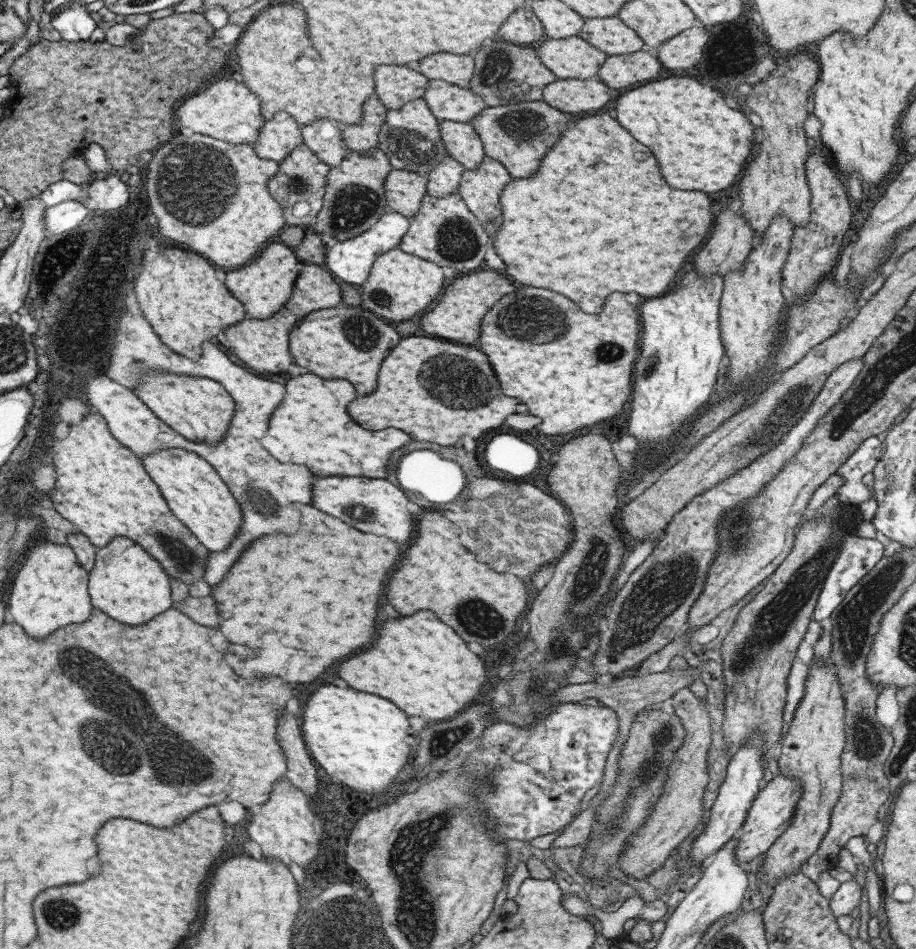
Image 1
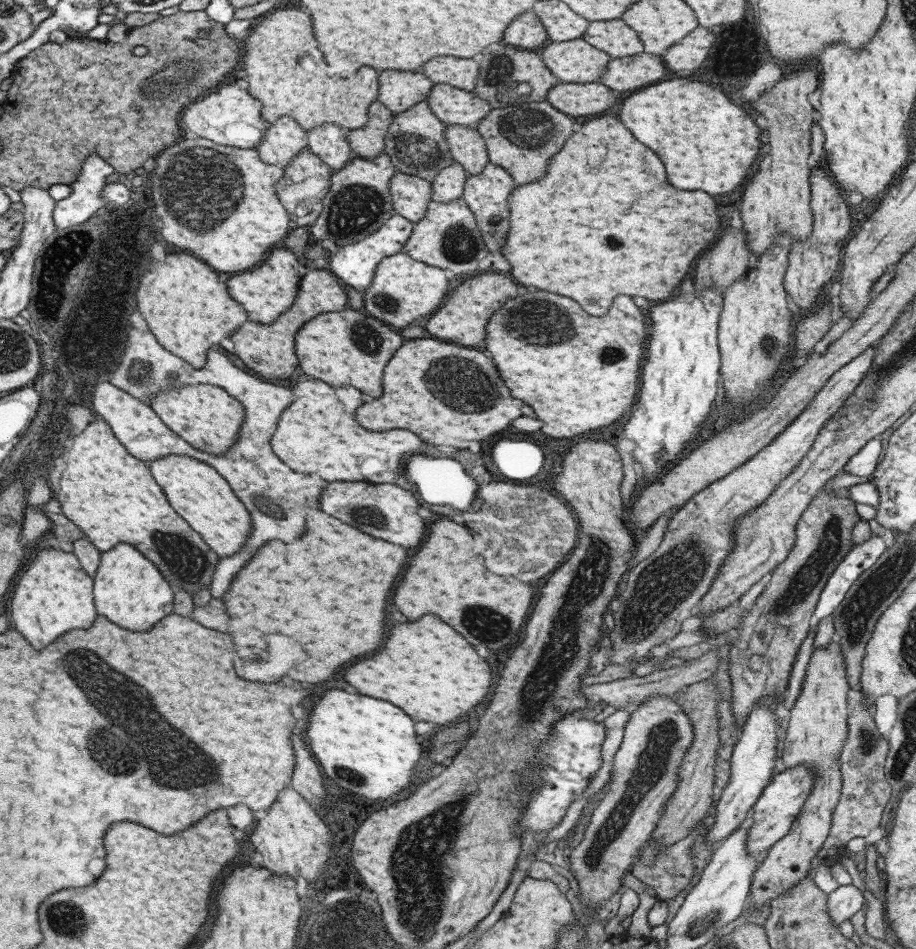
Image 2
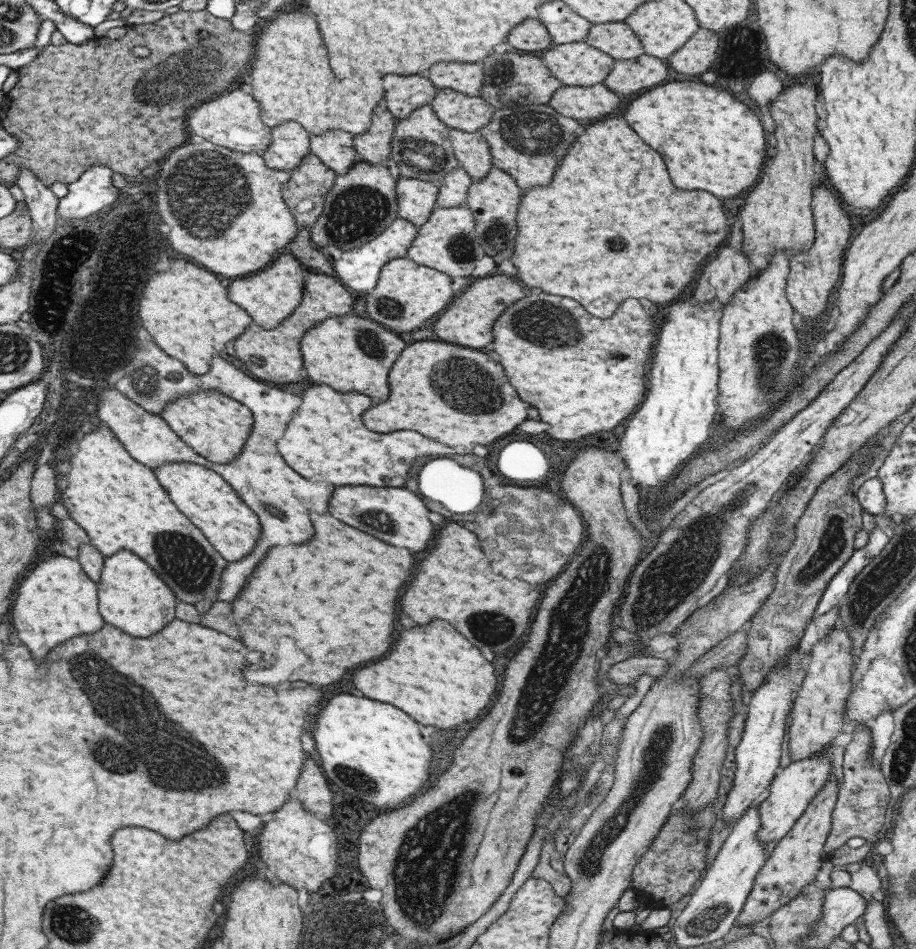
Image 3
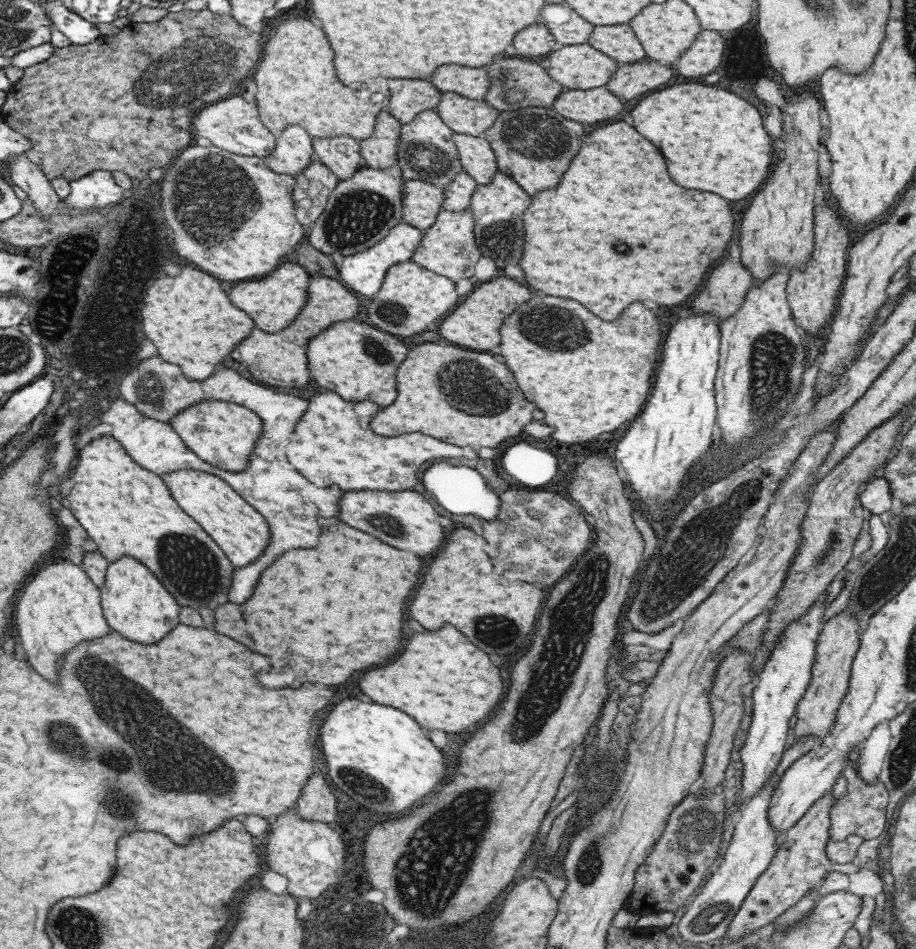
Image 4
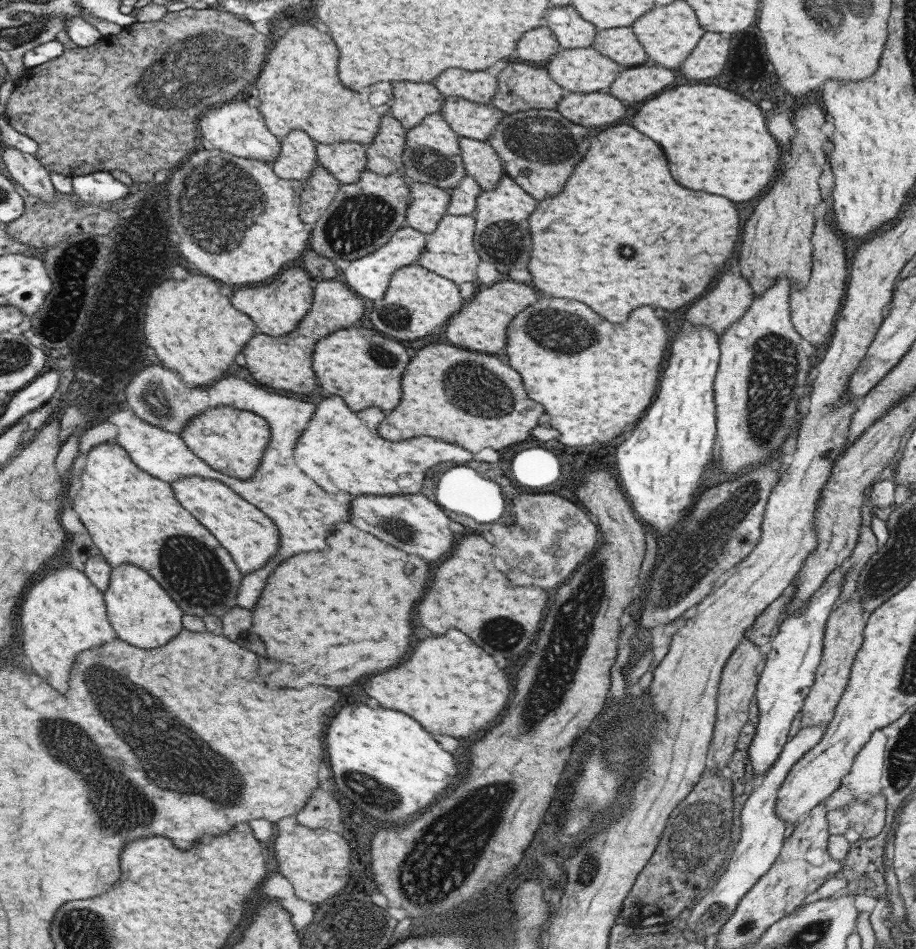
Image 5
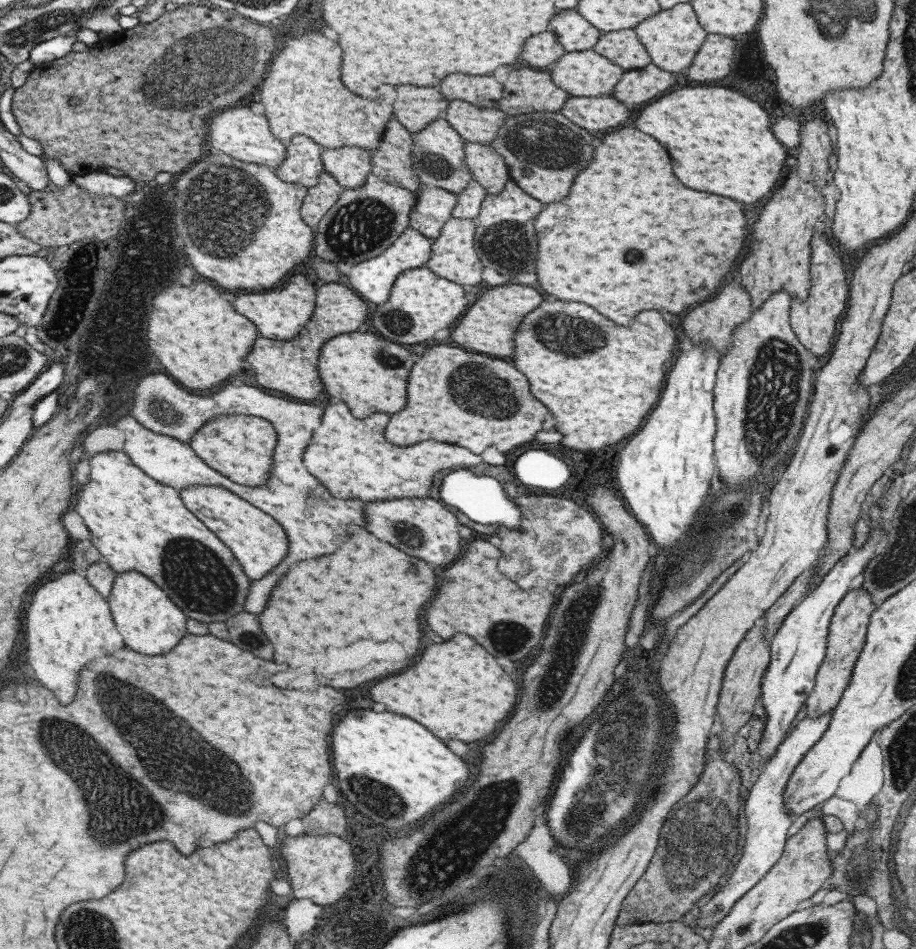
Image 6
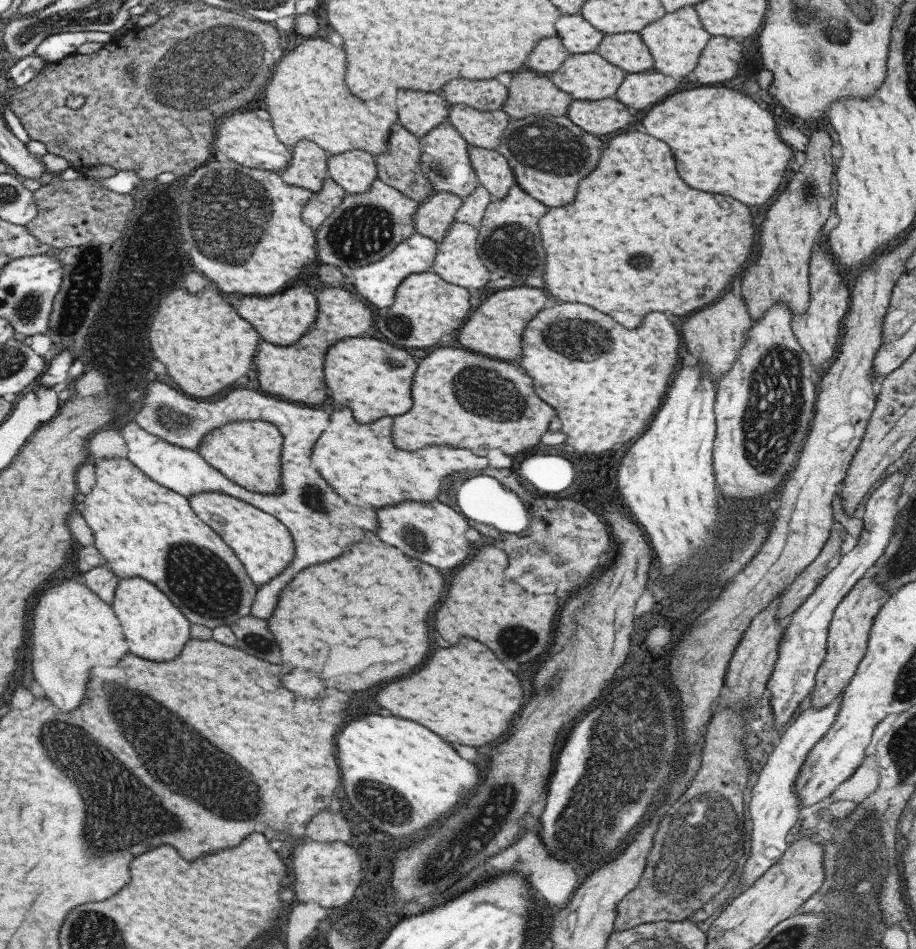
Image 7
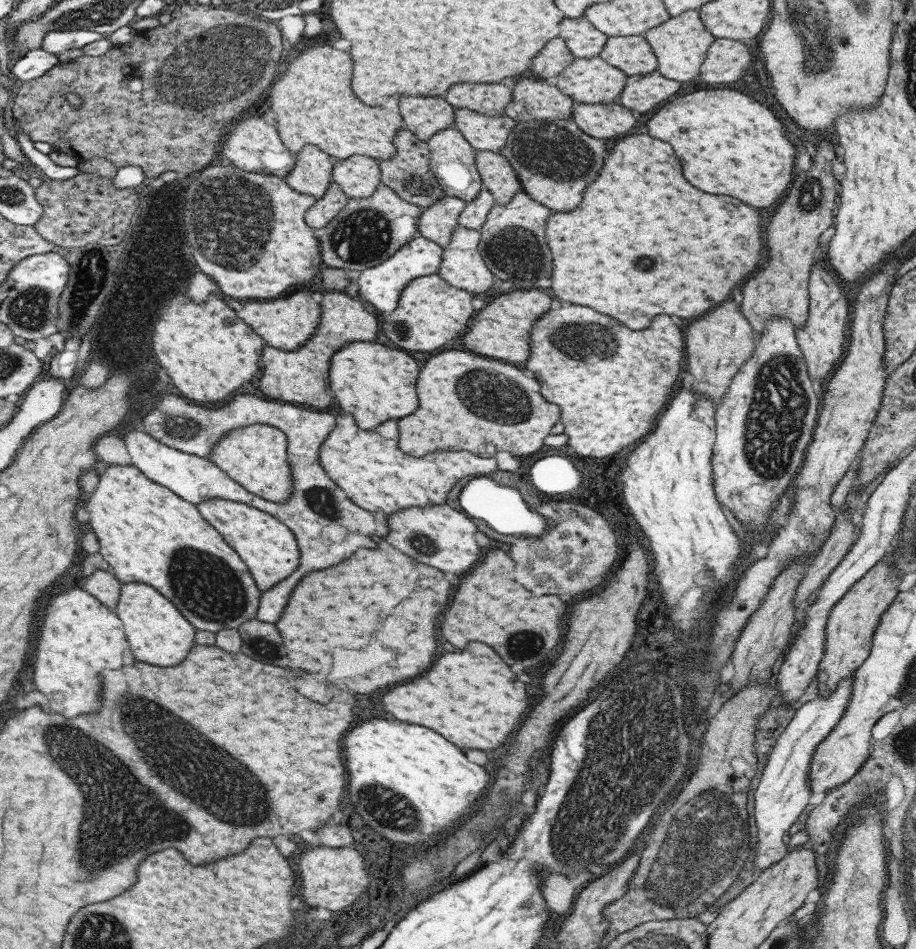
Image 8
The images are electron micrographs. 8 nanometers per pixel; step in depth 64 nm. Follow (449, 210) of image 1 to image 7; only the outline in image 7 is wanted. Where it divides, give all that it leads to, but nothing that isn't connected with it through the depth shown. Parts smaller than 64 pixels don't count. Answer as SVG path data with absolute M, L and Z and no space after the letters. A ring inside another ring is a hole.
M453 220L446 230L445 236L441 242L436 243L436 253L434 256L432 270L437 277L459 286L460 288L477 291L483 291L489 281L489 272L481 263L480 255L476 253L476 226L466 225L462 222Z

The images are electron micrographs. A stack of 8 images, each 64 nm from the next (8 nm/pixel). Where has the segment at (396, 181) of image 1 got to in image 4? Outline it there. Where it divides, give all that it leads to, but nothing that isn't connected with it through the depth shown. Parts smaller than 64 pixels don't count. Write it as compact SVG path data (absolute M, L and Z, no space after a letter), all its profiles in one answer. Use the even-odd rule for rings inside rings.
M402 182L402 221L424 231L433 224L443 198L442 188L428 182Z

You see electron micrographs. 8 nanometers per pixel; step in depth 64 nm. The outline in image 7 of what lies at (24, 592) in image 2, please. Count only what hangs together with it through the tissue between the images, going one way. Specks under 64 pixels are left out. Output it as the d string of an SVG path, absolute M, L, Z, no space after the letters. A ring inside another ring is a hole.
M69 578L45 588L37 596L31 616L31 672L45 696L53 700L61 712L75 710L77 704L83 704L81 698L84 698L83 690L92 666L113 666L129 653L110 605L79 580Z

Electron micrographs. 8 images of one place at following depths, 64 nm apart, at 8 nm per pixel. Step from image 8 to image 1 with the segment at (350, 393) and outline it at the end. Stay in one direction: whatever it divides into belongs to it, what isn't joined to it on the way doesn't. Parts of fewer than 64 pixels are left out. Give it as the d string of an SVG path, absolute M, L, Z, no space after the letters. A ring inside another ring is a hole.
M339 305L307 313L288 332L288 349L292 362L326 379L343 379L351 383L357 395L369 396L376 389L377 371L385 355L400 339L394 327L363 306Z

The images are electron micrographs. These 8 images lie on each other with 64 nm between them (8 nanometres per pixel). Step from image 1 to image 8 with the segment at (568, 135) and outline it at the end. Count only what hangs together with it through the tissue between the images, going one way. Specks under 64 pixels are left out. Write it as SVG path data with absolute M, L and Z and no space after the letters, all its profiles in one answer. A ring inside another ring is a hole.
M634 133L617 139L609 148L595 182L585 186L577 208L563 214L553 212L546 220L545 238L551 252L549 280L553 294L559 300L589 306L599 314L613 316L615 321L627 324L630 330L647 328L651 316L657 314L696 319L699 316L693 316L695 312L707 312L715 304L721 304L763 258L757 212L735 198L703 194L693 188L681 176L681 164L671 146L657 142L647 134ZM681 256L691 258L691 266L695 268L681 268ZM623 316L641 316L645 326Z

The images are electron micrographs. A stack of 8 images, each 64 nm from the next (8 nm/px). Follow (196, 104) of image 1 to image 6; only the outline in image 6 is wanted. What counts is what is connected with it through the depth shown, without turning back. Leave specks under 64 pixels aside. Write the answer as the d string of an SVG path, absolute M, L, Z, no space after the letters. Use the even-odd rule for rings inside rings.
M235 105L219 114L214 114L206 122L207 145L225 153L238 161L268 166L273 169L285 158L284 143L277 140L269 130L264 115L254 114L249 106Z

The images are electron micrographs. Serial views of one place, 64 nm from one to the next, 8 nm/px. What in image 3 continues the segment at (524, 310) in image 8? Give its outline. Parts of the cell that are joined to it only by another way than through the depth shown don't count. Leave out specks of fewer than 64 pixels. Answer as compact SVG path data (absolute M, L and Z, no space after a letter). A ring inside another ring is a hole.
M494 272L484 278L470 279L467 288L453 297L441 314L434 319L430 329L444 342L467 344L467 348L483 348L491 340L489 332L493 320L501 314L505 306L519 300L521 296L521 286L501 273Z

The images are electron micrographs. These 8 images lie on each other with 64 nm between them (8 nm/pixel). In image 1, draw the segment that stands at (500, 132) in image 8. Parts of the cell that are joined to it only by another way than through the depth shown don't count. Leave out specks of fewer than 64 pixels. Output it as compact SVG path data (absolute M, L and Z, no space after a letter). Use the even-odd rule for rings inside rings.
M428 80L422 99L439 121L467 123L487 107L471 89L444 80Z

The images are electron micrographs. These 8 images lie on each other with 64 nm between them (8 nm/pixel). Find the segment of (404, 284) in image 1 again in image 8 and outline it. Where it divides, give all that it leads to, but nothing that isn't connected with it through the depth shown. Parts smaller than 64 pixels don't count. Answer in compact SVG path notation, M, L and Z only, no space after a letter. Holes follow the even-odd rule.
M436 274L408 282L405 290L401 290L397 306L392 312L379 316L379 328L392 346L403 351L433 352L441 350L447 342L463 334L476 312L471 307L473 295L449 285Z

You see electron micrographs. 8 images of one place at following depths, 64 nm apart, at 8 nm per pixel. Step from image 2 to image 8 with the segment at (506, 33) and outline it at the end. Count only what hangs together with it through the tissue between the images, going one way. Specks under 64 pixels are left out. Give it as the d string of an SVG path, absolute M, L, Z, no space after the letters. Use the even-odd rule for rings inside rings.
M559 36L548 40L541 47L541 50L532 58L529 70L535 78L552 81L554 76L565 66L569 66L573 59L574 56Z

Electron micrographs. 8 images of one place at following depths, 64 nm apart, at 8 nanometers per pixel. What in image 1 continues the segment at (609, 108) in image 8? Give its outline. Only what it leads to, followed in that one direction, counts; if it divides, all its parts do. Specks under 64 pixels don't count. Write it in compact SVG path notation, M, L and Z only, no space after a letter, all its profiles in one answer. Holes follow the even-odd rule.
M597 78L555 79L545 85L542 100L564 113L599 112L611 96L606 84Z

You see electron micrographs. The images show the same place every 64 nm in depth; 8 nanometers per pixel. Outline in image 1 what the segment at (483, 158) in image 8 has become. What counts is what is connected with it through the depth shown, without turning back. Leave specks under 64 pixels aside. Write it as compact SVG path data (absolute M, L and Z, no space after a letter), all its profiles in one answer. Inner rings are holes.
M439 121L439 134L446 154L464 169L474 169L484 157L480 138L469 122Z

